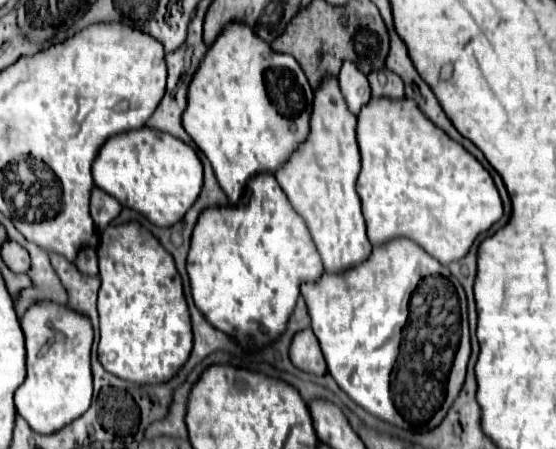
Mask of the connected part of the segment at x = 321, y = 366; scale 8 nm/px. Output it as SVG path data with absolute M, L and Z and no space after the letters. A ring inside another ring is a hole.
M305 329L293 337L289 355L291 355L293 365L305 373L313 373L317 377L323 377L327 373L323 353L311 329Z

